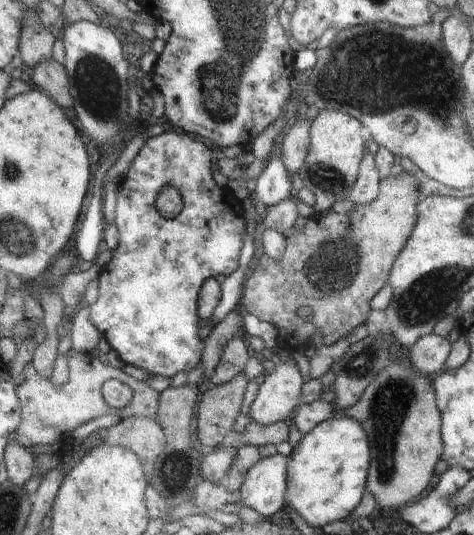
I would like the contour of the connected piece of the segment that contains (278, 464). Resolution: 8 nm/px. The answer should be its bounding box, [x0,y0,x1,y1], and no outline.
[235,453,288,516]

